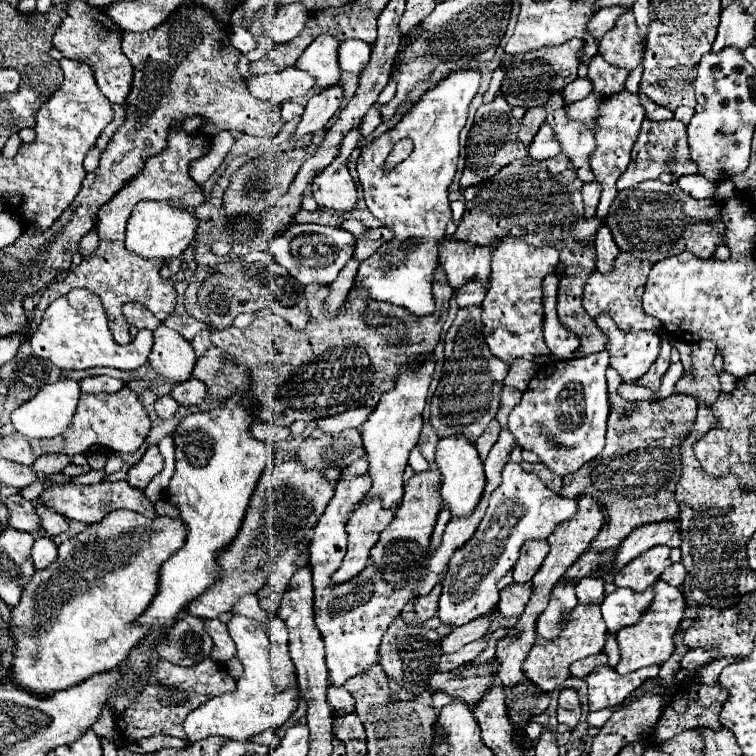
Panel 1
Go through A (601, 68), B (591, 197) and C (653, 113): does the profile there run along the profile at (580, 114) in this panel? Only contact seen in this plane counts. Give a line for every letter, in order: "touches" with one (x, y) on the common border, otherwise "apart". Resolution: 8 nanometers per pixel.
A: touches (599, 92)
B: apart
C: apart

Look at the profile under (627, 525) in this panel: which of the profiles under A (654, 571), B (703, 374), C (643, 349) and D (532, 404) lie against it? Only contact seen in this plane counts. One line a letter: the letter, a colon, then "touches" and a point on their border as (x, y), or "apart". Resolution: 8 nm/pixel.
A: apart
B: touches (689, 395)
C: touches (617, 373)
D: touches (606, 425)

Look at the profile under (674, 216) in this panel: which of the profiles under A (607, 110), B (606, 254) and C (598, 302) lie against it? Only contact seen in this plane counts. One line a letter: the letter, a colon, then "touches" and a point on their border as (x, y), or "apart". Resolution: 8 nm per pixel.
A: touches (609, 207)
B: touches (612, 236)
C: touches (636, 256)

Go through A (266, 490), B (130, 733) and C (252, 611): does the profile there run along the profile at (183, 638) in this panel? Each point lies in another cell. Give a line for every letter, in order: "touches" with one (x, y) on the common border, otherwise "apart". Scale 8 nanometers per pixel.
A: touches (195, 615)
B: touches (182, 665)
C: apart

